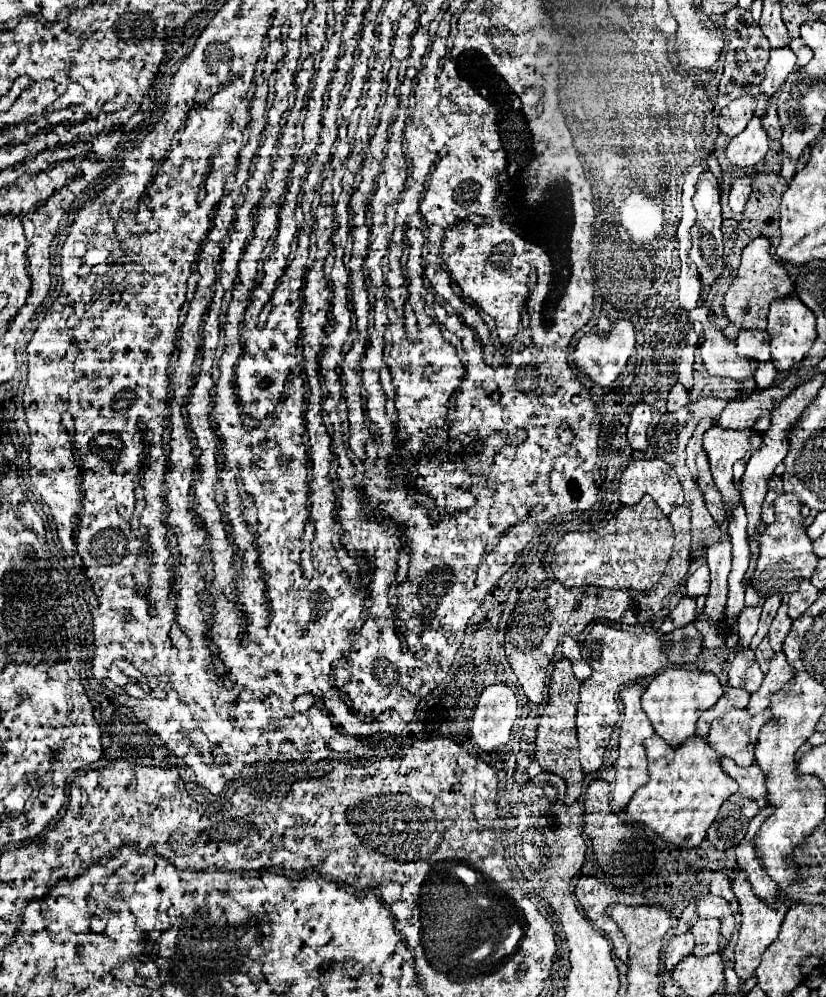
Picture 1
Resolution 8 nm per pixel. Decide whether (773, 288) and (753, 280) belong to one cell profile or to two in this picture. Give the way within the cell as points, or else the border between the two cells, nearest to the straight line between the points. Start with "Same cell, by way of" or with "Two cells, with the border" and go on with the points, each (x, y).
Same cell, by way of (764, 279)

